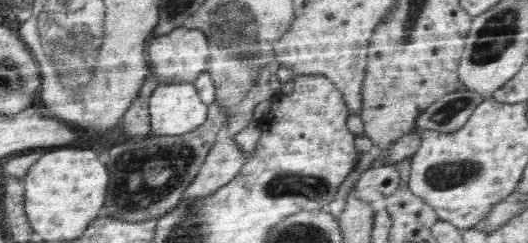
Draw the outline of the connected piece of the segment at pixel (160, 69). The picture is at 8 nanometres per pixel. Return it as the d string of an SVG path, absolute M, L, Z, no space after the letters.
M181 27L161 39L151 41L149 49L149 63L152 69L157 72L161 83L174 84L183 82L194 82L205 71L207 59L209 59L209 46L207 45L208 37L197 29L188 29Z

